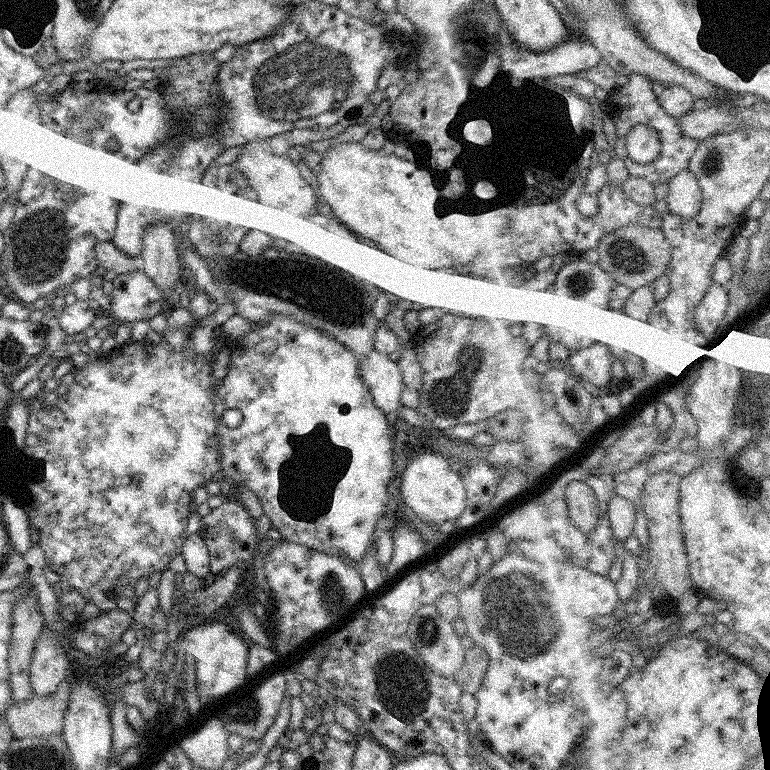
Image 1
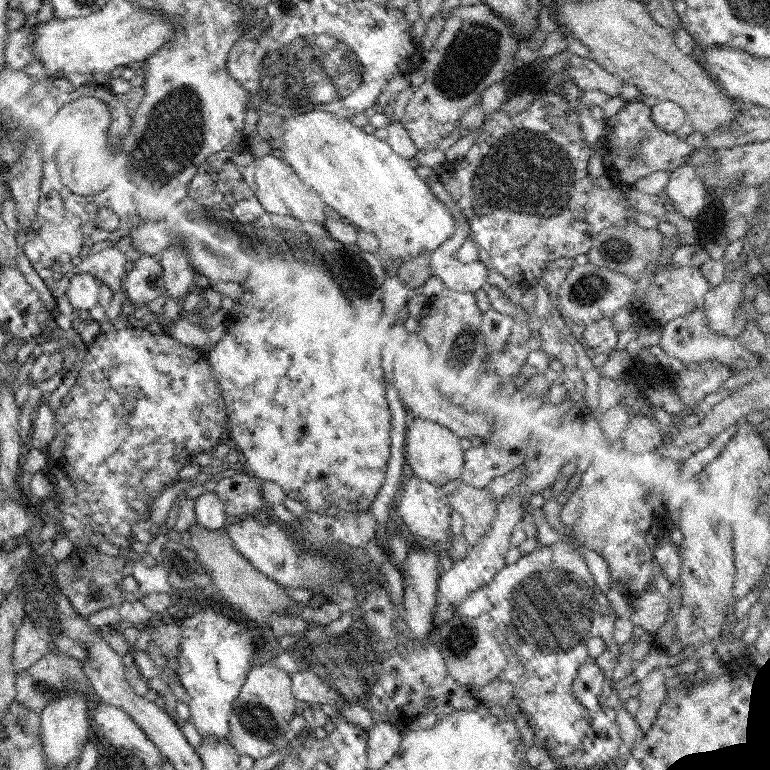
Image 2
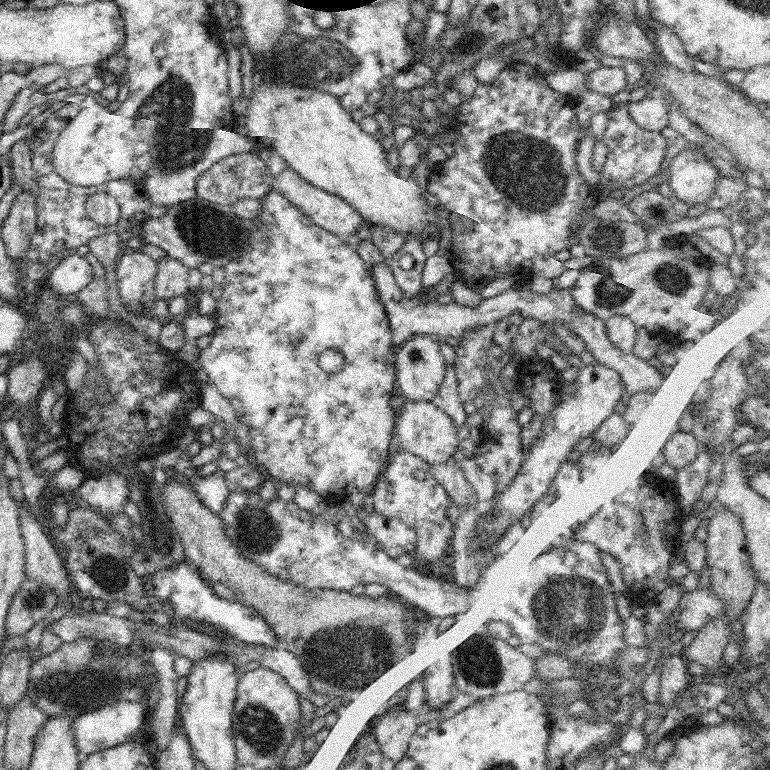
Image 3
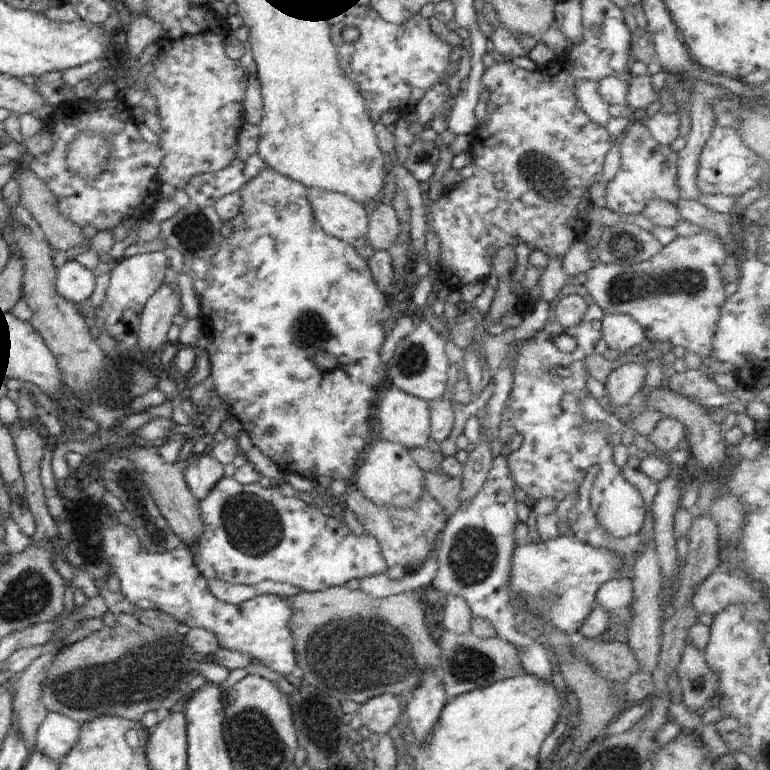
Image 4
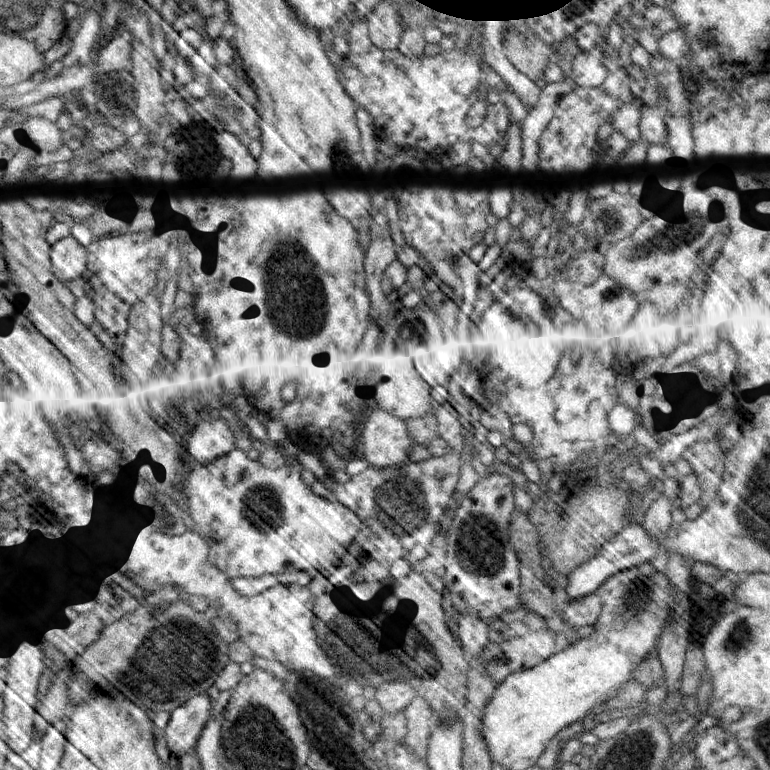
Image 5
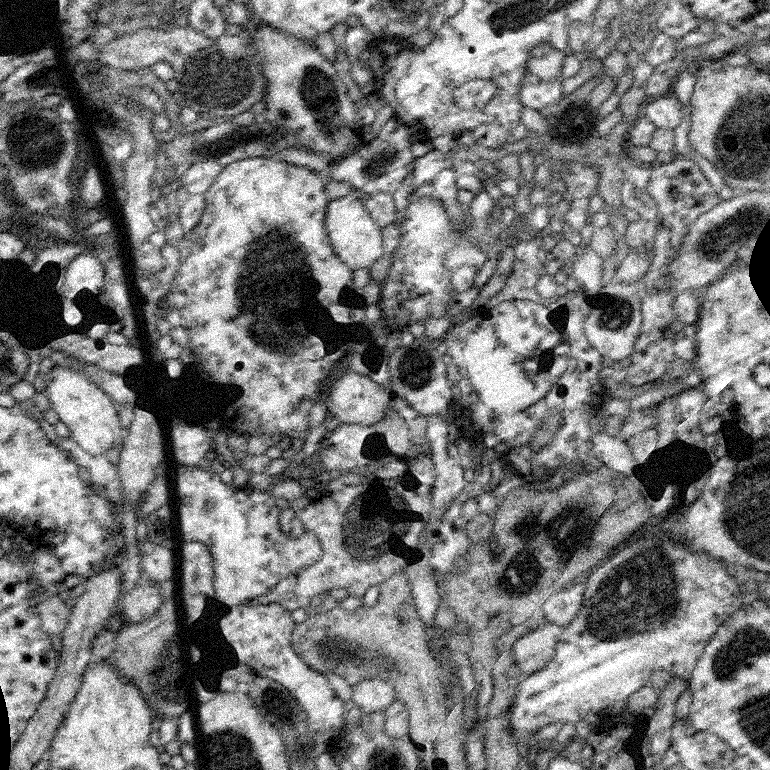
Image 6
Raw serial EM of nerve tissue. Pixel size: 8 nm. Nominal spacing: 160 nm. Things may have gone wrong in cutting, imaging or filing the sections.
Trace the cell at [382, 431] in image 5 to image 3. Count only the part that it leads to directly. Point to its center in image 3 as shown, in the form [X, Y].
[407, 491]

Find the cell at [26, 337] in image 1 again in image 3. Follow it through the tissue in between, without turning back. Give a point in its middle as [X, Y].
[5, 281]

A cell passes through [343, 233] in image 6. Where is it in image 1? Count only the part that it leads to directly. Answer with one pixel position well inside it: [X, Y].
[280, 188]

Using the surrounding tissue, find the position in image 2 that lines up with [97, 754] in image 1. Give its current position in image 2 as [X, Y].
[82, 706]

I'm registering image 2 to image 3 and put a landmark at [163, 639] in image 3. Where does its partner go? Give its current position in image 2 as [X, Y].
[165, 646]

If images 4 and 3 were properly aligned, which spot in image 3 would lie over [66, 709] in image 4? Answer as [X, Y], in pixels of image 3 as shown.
[72, 707]

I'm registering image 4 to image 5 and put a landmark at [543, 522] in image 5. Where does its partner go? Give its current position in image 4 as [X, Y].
[535, 532]

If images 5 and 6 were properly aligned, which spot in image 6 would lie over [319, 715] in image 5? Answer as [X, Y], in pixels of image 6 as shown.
[292, 732]

